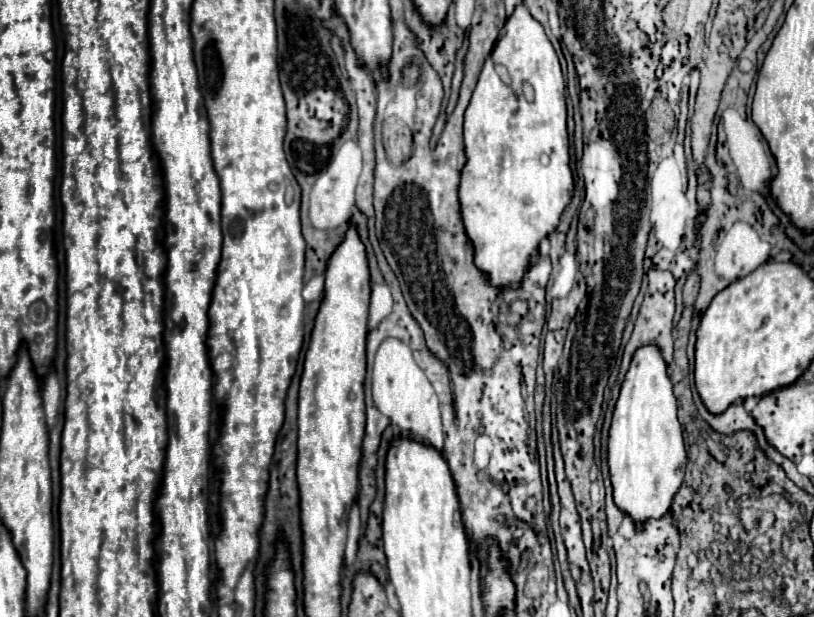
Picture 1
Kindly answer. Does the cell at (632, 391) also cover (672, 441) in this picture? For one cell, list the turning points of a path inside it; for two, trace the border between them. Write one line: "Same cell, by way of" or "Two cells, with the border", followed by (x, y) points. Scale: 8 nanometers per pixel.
Same cell, by way of (656, 413)

